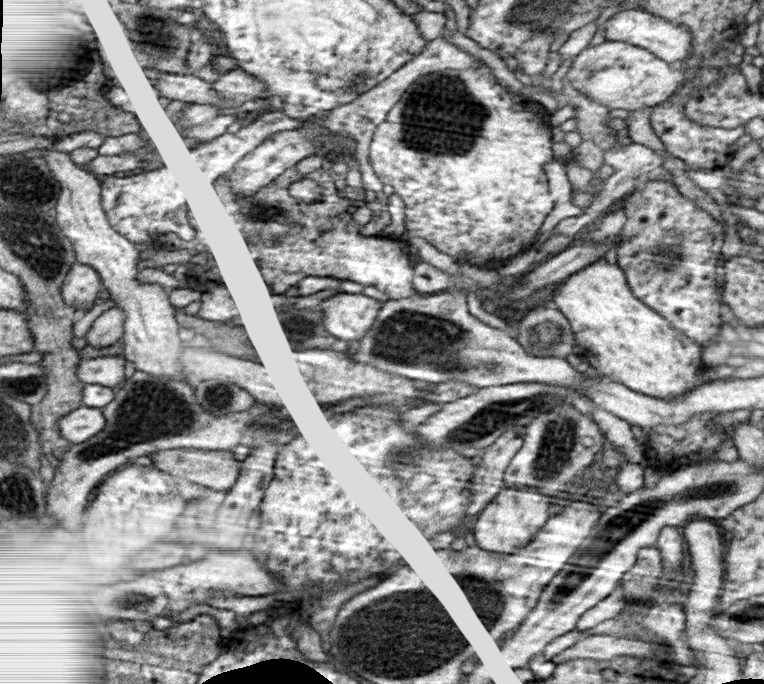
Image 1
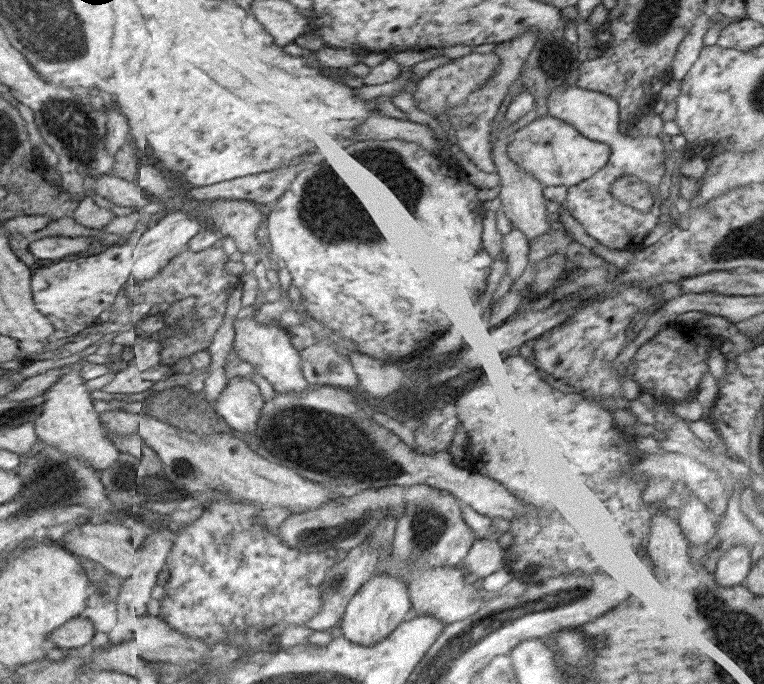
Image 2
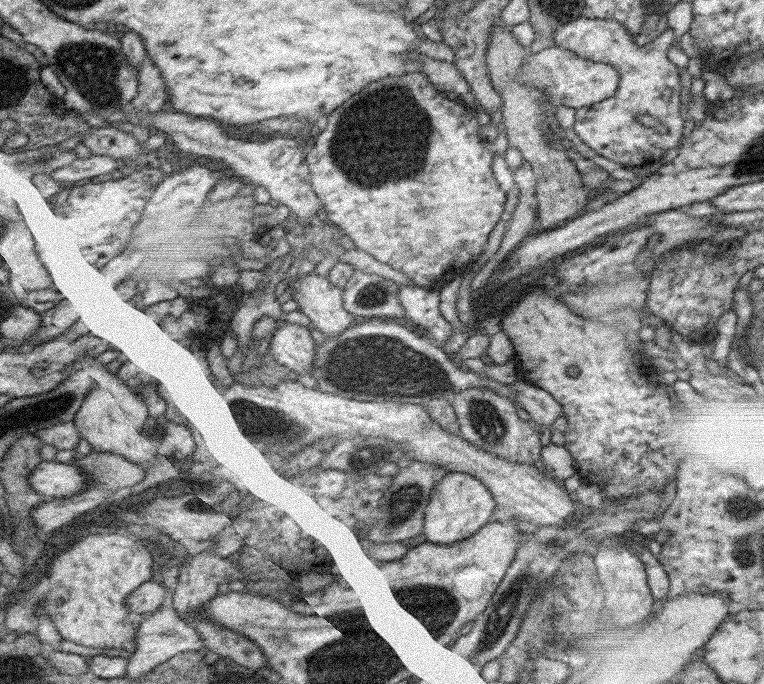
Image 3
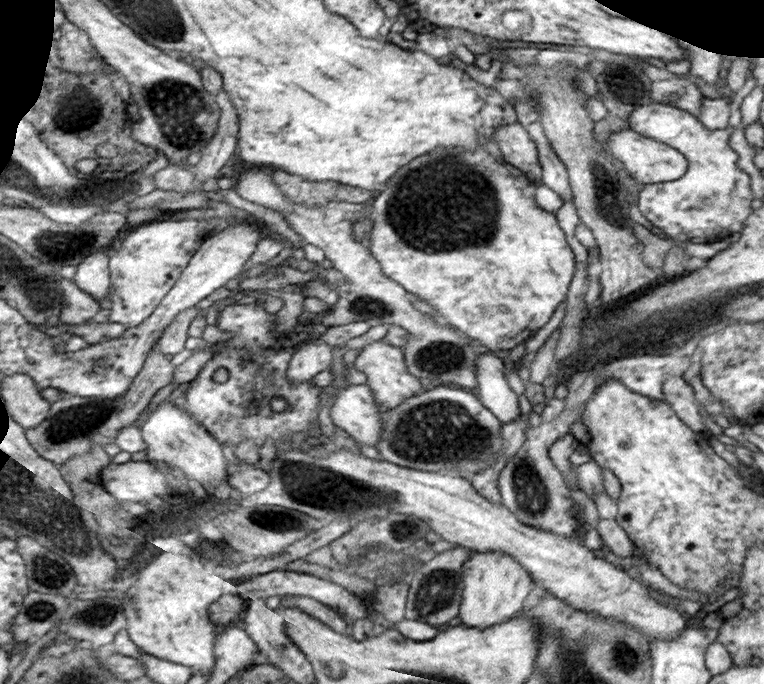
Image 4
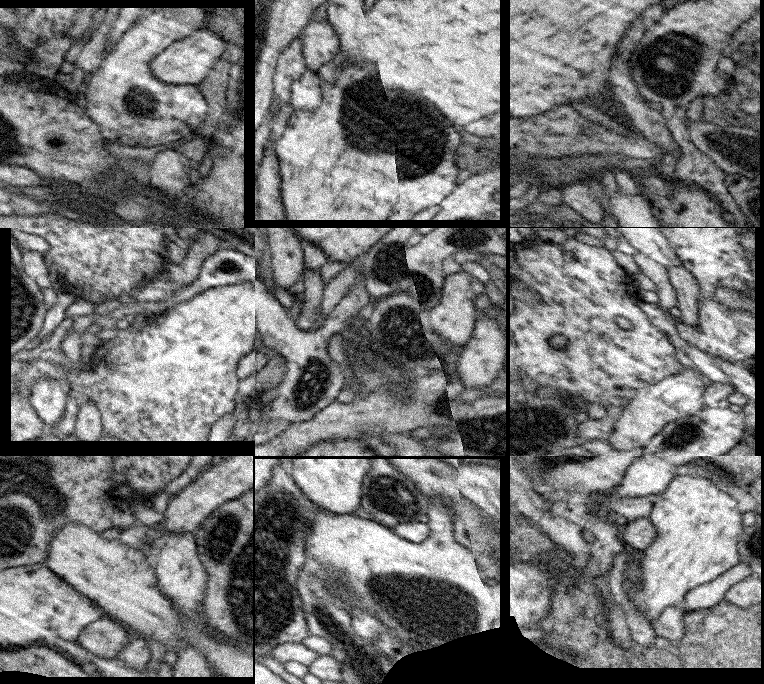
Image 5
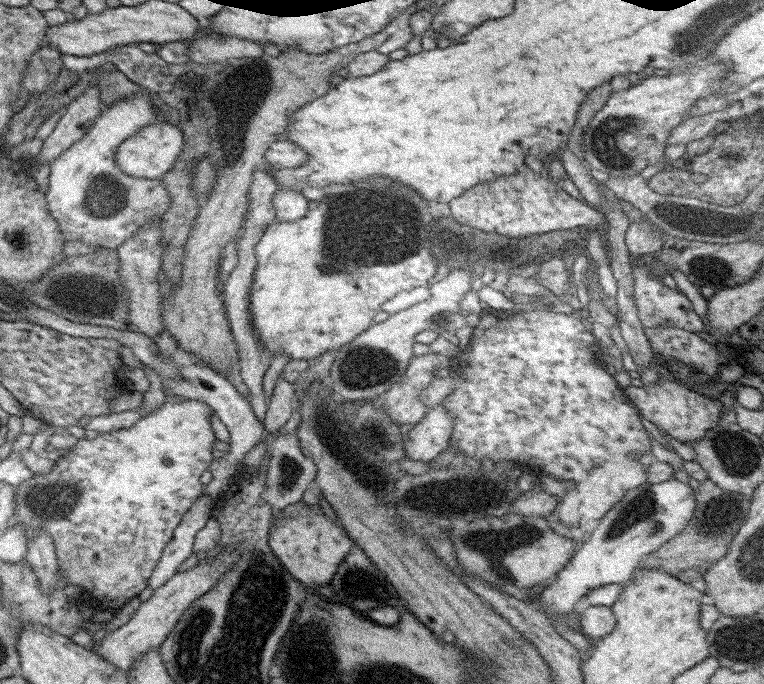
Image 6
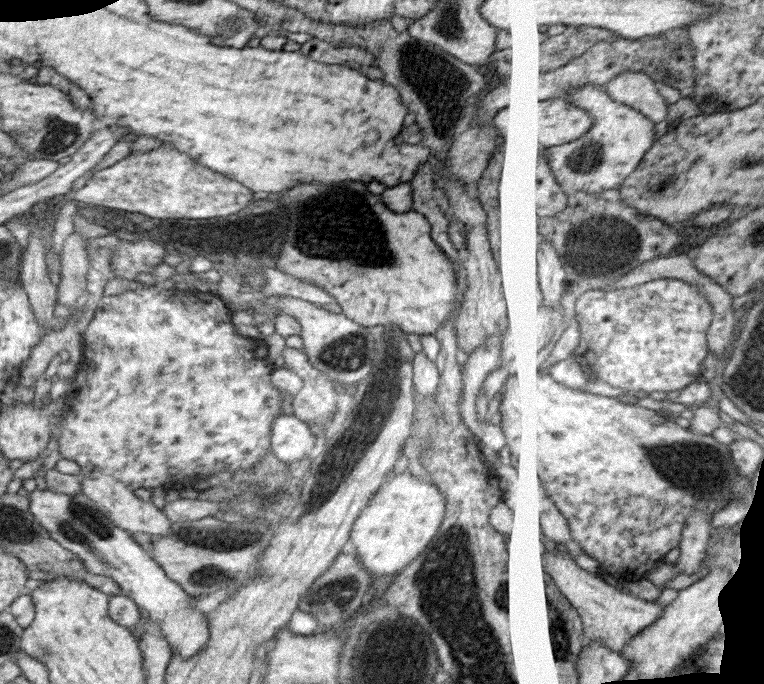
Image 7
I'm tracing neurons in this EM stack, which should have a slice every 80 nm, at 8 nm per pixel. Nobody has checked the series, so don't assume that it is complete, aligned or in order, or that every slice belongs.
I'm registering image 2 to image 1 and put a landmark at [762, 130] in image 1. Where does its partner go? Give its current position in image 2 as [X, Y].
[677, 210]

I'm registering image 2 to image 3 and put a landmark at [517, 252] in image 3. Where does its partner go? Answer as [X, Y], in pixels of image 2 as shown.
[502, 328]

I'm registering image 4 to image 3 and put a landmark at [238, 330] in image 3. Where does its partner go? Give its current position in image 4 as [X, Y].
[286, 388]

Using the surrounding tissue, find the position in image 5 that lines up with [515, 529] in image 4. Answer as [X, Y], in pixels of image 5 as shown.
[315, 429]

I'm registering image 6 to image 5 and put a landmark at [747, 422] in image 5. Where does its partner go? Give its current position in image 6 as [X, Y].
[706, 496]

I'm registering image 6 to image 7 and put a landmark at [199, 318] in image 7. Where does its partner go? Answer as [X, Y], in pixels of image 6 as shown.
[498, 328]

